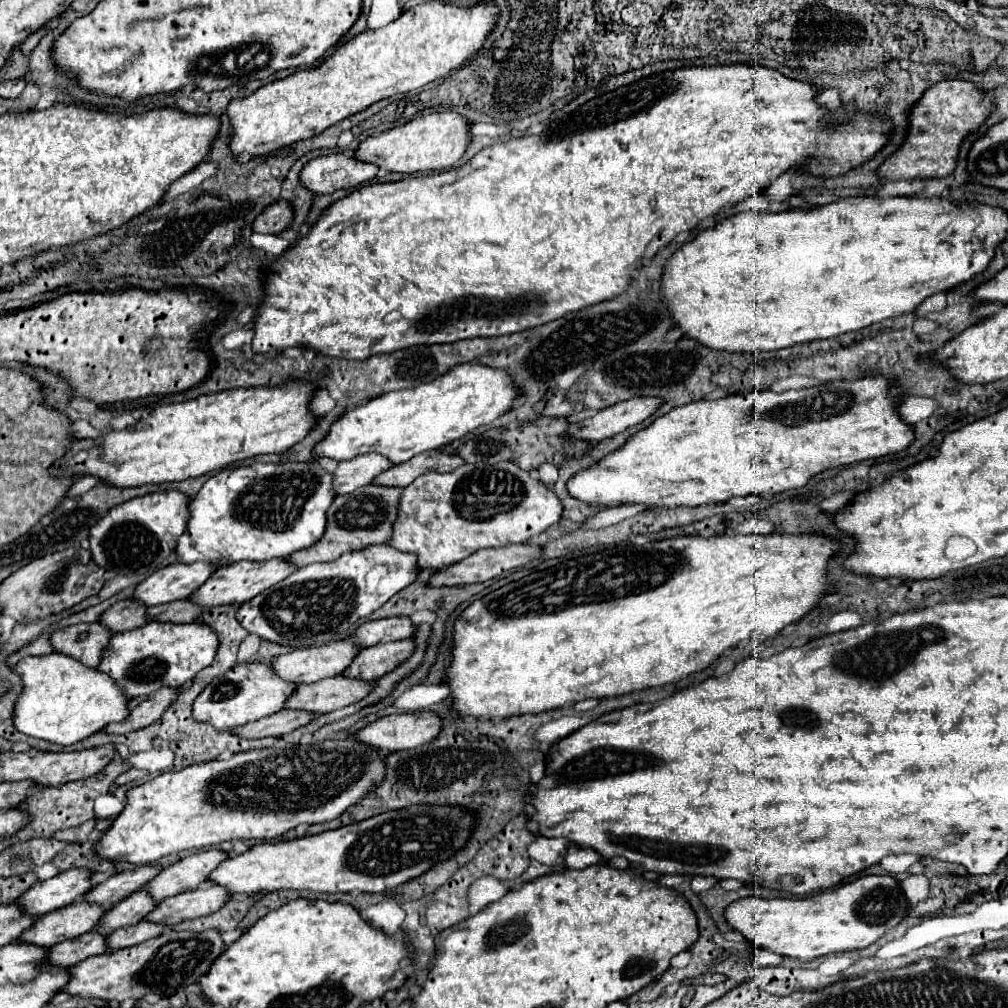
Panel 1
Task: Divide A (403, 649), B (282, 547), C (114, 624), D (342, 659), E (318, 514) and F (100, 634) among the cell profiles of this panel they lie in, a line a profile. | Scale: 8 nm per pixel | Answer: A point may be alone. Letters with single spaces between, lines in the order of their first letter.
A
B E
C
D
F

